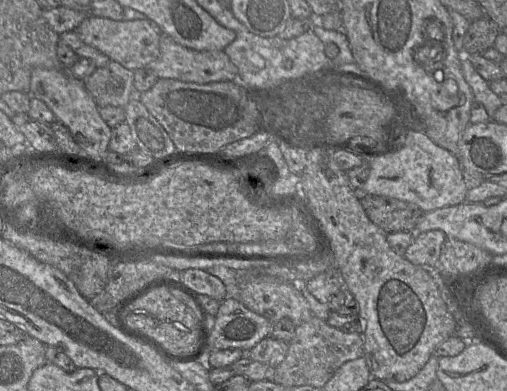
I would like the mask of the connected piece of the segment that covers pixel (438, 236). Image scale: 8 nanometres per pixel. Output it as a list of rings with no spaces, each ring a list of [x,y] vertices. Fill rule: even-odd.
[[[441,230],[414,233],[414,240],[404,257],[414,265],[435,268],[445,239],[446,235]]]

